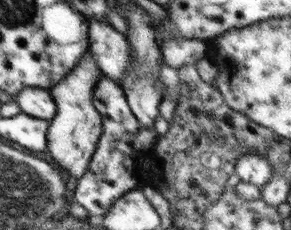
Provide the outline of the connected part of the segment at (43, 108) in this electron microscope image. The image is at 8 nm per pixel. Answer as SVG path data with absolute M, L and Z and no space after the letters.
M23 88L16 101L23 113L51 122L57 113L57 105L50 89Z

